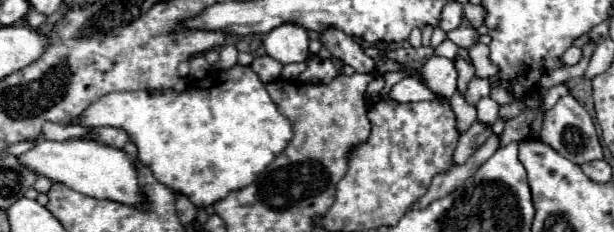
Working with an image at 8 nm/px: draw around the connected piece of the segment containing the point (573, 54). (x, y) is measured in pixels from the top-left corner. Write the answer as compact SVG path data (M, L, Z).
M570 46L570 48L560 56L560 62L566 64L566 66L574 66L580 58L582 58L582 50L576 48L576 46Z

